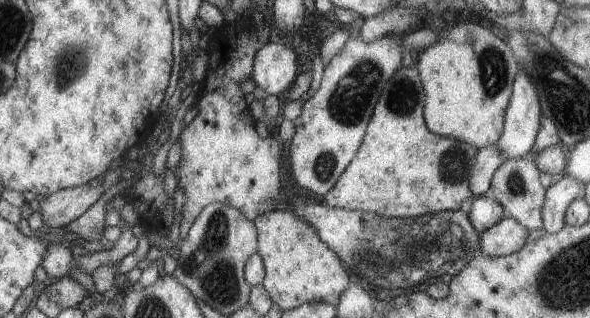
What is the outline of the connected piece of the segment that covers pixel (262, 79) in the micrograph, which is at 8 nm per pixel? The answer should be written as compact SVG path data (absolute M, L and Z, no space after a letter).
M267 41L255 52L252 81L266 95L282 95L296 75L296 53L283 44Z

